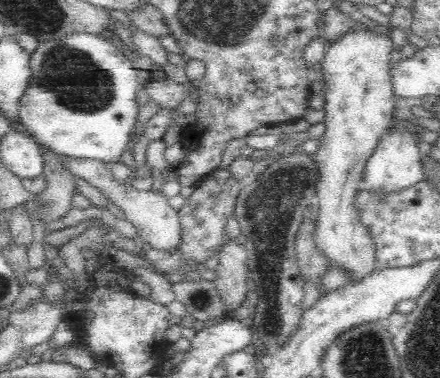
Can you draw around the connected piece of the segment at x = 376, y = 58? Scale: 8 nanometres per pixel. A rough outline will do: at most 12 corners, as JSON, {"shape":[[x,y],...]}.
{"shape":[[384,32],[323,59],[313,240],[344,283],[380,269],[350,199],[398,98]]}

